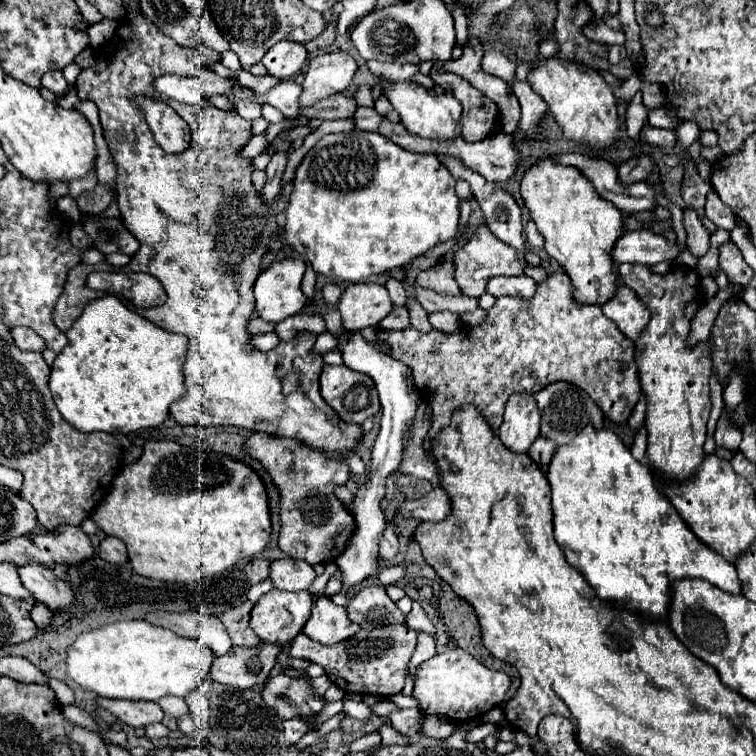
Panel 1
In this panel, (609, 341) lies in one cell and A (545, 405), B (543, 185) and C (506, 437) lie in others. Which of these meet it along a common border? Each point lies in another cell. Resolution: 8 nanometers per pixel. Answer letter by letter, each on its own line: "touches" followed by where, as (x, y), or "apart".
A: touches (578, 387)
B: touches (573, 293)
C: touches (506, 404)

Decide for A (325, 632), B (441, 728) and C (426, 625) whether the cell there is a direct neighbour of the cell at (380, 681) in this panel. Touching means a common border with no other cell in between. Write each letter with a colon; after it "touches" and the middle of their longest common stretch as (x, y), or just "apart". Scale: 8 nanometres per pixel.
A: touches (328, 645)
B: apart
C: touches (411, 627)

